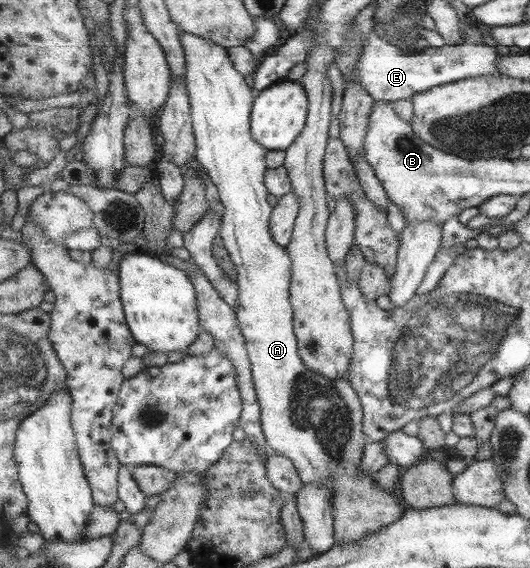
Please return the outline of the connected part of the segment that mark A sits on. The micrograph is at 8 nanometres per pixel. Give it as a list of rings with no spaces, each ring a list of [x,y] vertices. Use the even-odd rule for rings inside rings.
[[[183,30],[180,31],[180,38],[182,46],[185,48],[186,52],[187,88],[189,88],[189,96],[191,98],[193,130],[195,131],[195,142],[198,148],[196,158],[203,168],[207,170],[210,180],[218,186],[221,201],[225,206],[225,215],[222,220],[223,230],[221,231],[221,234],[238,272],[237,284],[239,285],[239,304],[236,308],[236,315],[238,316],[238,322],[240,323],[242,334],[246,338],[247,350],[250,356],[250,361],[252,362],[255,388],[258,392],[259,402],[261,403],[262,427],[267,438],[269,449],[271,452],[276,452],[278,455],[291,457],[291,460],[293,460],[296,468],[299,470],[303,484],[327,483],[327,485],[333,489],[333,498],[331,498],[331,501],[333,501],[333,519],[335,519],[335,539],[337,539],[337,543],[359,541],[359,539],[363,539],[363,537],[367,537],[367,535],[371,535],[371,533],[375,533],[379,531],[379,529],[383,529],[383,527],[387,527],[387,525],[397,522],[397,520],[403,517],[405,508],[399,506],[399,503],[401,502],[395,498],[393,492],[387,492],[387,490],[385,490],[377,480],[372,478],[373,474],[367,475],[366,473],[361,473],[359,471],[361,461],[363,461],[363,455],[365,455],[365,447],[367,447],[367,442],[369,442],[369,440],[363,430],[363,405],[361,404],[361,399],[359,399],[359,395],[357,395],[357,391],[355,391],[353,385],[347,378],[329,379],[329,377],[325,377],[309,369],[305,364],[305,361],[303,361],[301,356],[299,356],[298,337],[295,335],[294,330],[294,308],[291,304],[290,288],[291,279],[293,278],[292,261],[286,248],[277,244],[275,238],[270,232],[270,219],[272,218],[274,207],[270,204],[269,196],[271,195],[266,185],[266,172],[268,170],[266,160],[269,150],[267,150],[267,148],[262,144],[259,144],[259,141],[255,140],[252,132],[252,110],[257,98],[257,91],[254,87],[247,84],[247,80],[243,77],[243,73],[239,72],[239,69],[235,68],[235,63],[233,63],[231,57],[229,57],[229,51],[227,51],[223,45],[219,45],[215,41],[210,41],[201,36],[197,36],[195,33],[189,33]]]

